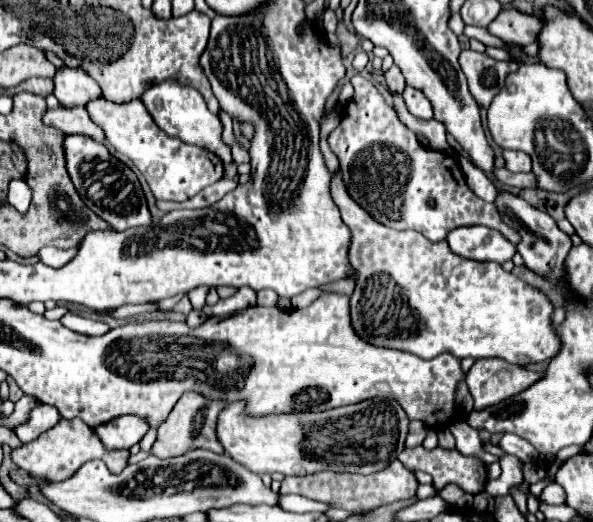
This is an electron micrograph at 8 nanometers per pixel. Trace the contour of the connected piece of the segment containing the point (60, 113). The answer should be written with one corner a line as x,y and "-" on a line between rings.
58,108
44,114
44,124
62,130
64,134
84,134
96,142
104,142
104,130
90,120
86,108

